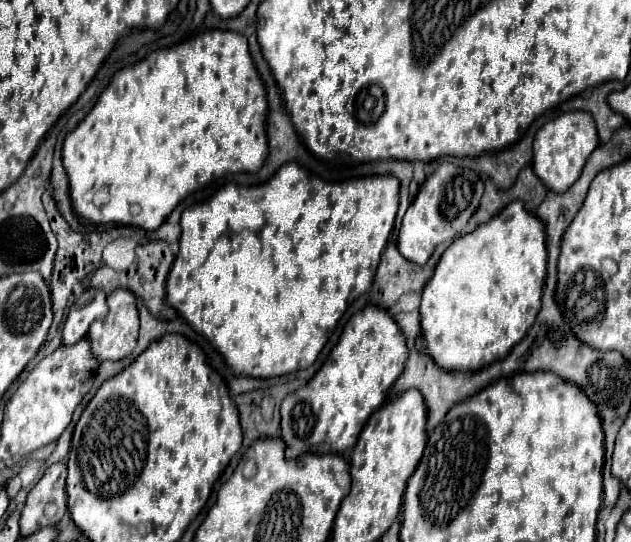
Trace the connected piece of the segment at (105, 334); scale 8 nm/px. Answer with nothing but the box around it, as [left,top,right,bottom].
[87,289,139,361]

